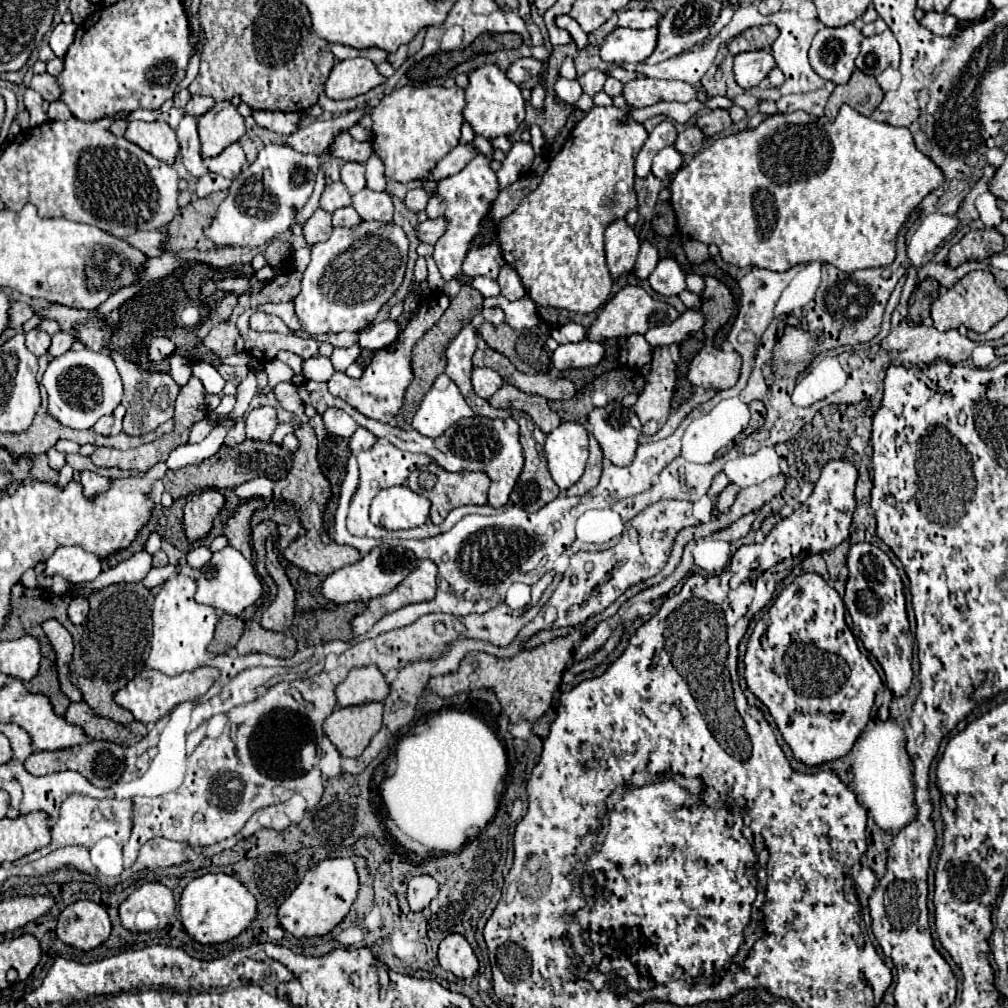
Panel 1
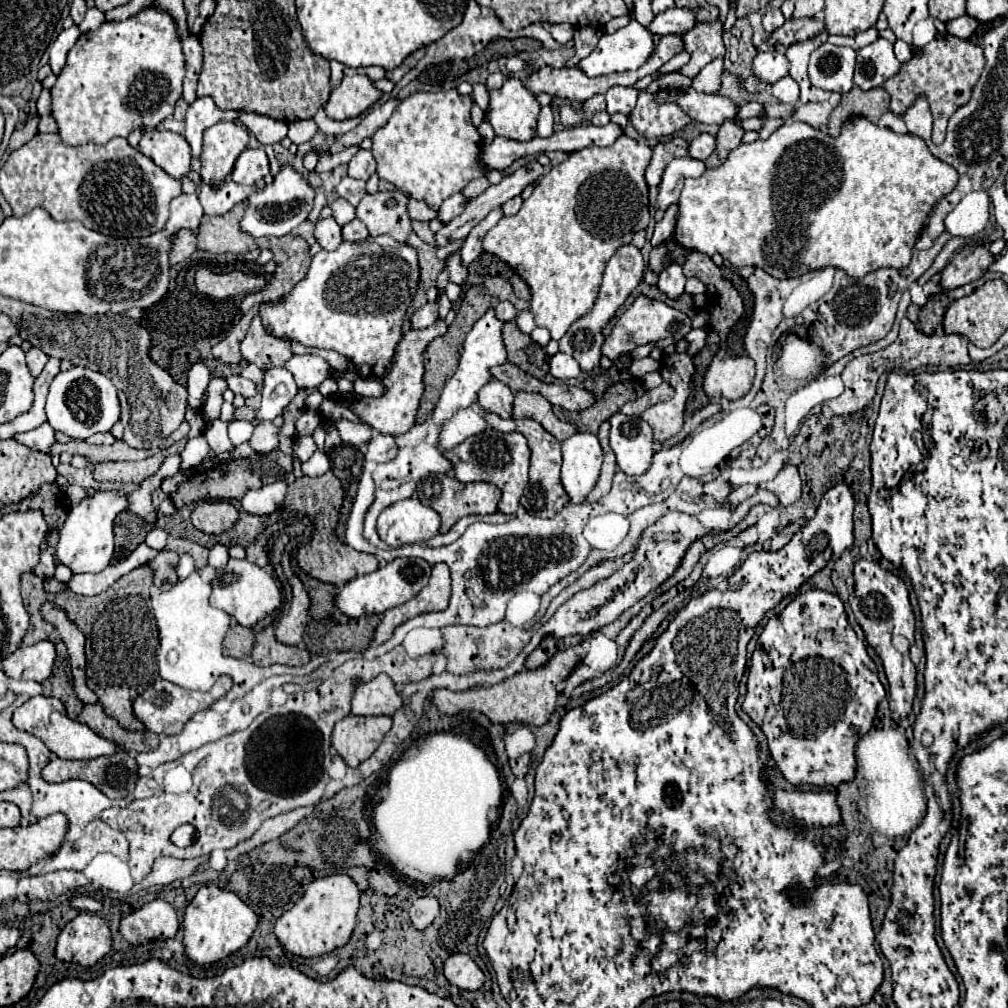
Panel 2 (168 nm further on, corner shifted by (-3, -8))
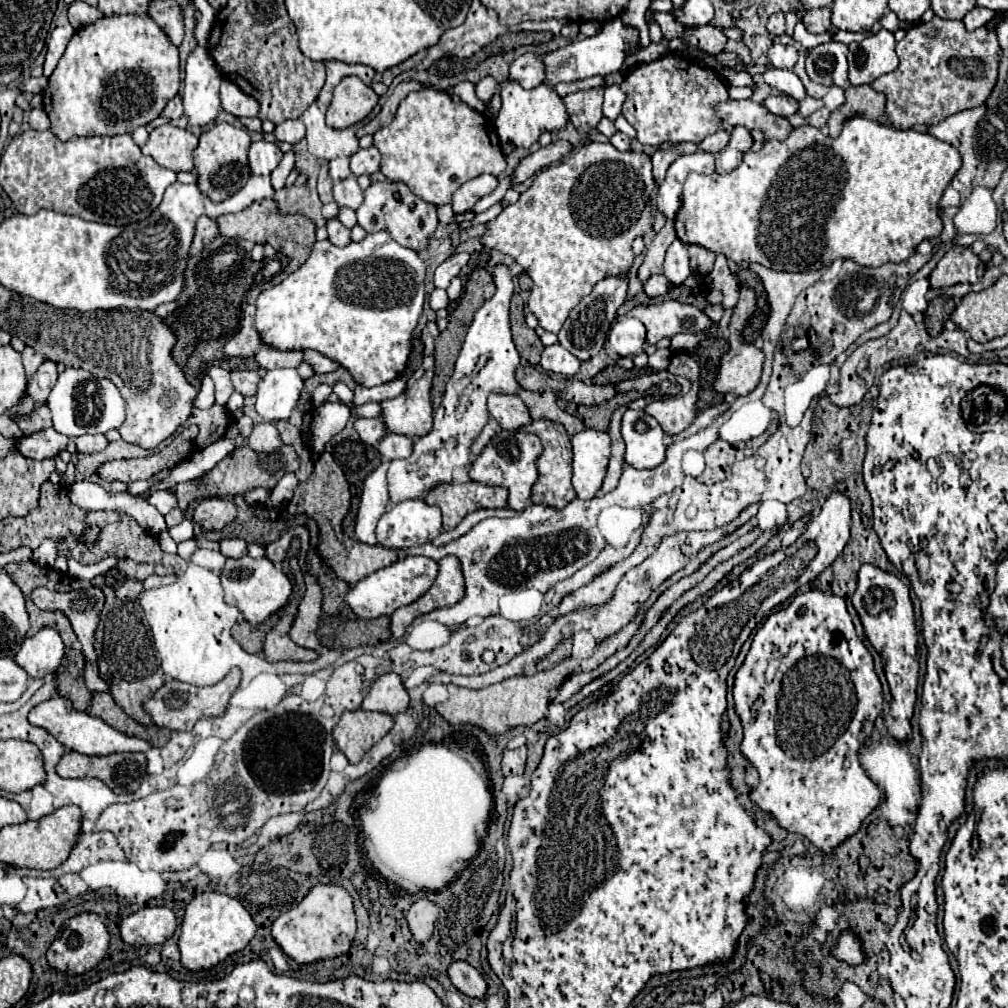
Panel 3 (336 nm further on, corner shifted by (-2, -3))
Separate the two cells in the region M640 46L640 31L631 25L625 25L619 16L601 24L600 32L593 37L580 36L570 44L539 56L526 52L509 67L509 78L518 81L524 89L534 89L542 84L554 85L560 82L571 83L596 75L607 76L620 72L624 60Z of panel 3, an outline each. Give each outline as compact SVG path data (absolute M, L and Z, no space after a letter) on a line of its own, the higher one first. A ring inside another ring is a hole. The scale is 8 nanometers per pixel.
M619 16L601 24L600 32L593 37L580 36L570 44L540 56L546 66L545 84L554 85L560 82L571 83L596 75L607 76L620 72L624 60L640 46L640 31L631 25L625 25Z
M526 52L510 65L509 78L518 81L524 89L539 87L546 81L545 63L538 54Z

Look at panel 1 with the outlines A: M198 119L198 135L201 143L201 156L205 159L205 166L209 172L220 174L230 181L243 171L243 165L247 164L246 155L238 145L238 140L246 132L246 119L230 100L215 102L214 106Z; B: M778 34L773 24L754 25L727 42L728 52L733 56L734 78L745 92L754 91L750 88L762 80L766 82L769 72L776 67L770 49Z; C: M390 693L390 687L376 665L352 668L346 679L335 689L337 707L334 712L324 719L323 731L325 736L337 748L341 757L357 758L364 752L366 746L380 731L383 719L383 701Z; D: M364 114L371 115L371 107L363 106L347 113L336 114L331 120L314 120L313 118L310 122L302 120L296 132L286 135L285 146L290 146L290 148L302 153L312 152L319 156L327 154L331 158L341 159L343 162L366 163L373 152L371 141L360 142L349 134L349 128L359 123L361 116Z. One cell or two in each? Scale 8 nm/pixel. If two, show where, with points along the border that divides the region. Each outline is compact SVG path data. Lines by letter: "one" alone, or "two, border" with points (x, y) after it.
A: two, border (237, 143), (230, 143), (216, 155), (205, 159)
B: two, border (769, 51), (764, 48), (741, 51), (733, 56)
C: two, border (382, 702), (367, 701), (356, 705), (338, 706)
D: two, border (348, 131), (346, 129), (341, 131), (329, 144), (326, 153)

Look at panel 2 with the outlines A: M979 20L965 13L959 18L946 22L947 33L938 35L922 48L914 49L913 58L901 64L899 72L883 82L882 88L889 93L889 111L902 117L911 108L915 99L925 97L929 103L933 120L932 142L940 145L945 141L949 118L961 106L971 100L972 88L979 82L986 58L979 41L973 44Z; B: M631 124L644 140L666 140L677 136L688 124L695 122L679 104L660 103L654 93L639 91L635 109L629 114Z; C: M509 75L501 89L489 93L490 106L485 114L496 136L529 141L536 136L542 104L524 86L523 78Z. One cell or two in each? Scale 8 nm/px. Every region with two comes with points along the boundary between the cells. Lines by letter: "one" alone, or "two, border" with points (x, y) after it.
A: two, border (947, 33), (958, 37), (972, 38)
B: one
C: one

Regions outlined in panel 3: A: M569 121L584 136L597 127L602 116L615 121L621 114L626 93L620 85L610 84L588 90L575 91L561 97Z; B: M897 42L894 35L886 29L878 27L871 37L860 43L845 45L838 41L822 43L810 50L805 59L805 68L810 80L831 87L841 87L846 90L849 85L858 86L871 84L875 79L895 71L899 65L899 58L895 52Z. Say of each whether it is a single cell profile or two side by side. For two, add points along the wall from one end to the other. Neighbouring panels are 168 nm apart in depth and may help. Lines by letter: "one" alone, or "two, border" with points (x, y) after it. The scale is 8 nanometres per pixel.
A: two, border (604, 87), (602, 94), (603, 115)
B: two, border (848, 45), (846, 57), (848, 79), (851, 84)

